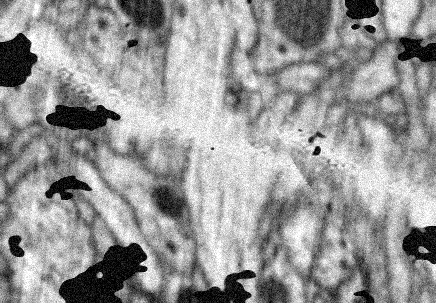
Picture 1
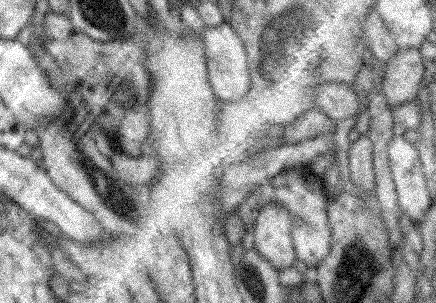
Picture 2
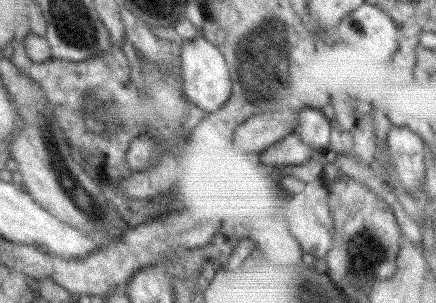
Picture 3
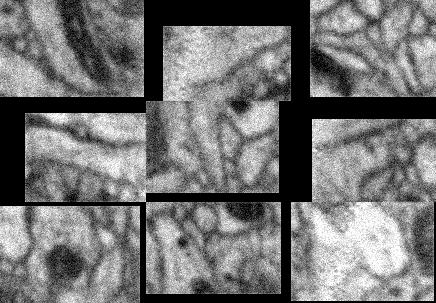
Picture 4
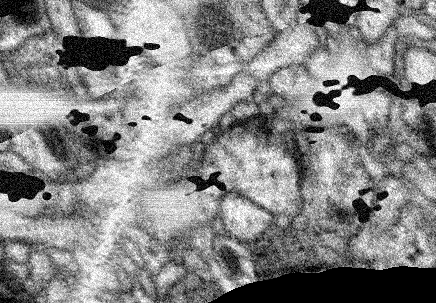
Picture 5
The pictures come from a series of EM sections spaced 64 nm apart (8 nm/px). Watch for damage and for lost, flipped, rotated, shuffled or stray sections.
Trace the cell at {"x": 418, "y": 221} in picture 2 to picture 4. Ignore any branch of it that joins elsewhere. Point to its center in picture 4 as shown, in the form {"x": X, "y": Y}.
{"x": 427, "y": 55}

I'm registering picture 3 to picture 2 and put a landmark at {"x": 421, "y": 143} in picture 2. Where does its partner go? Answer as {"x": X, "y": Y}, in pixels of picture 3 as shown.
{"x": 418, "y": 129}

